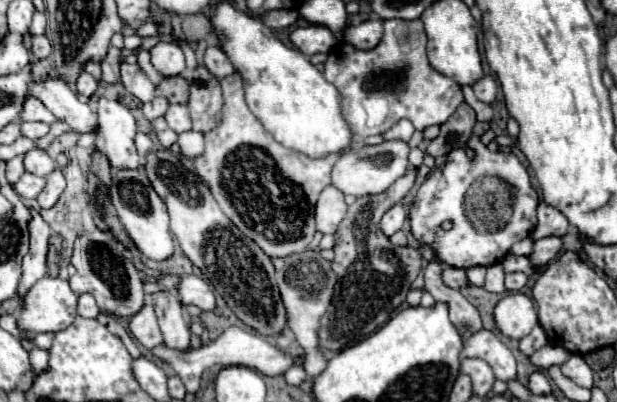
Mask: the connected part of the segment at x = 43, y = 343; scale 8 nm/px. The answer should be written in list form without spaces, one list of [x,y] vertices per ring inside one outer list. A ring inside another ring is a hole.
[[[38,333],[36,337],[20,339],[20,341],[22,341],[22,347],[26,351],[32,351],[32,349],[48,349],[50,347],[50,341],[52,341],[52,335],[50,333]]]

